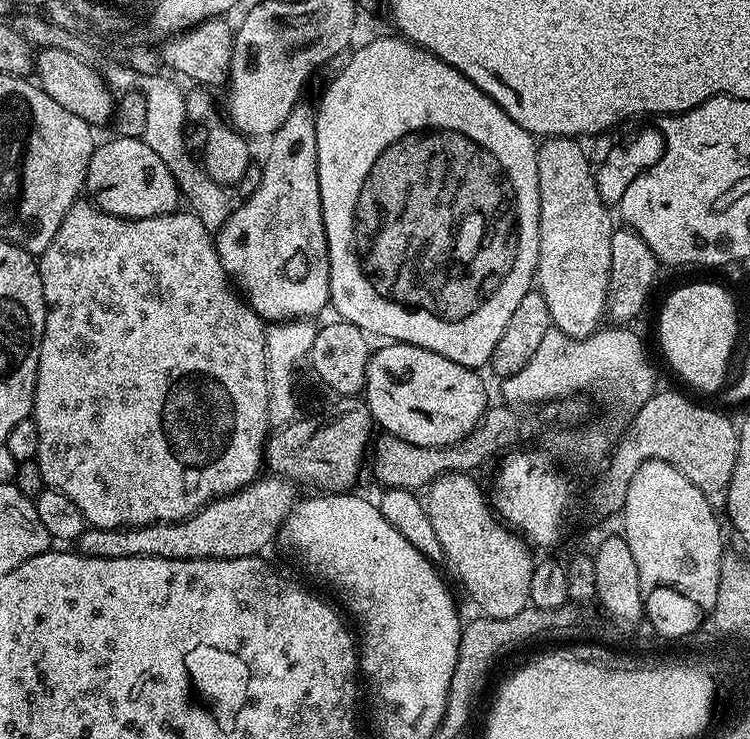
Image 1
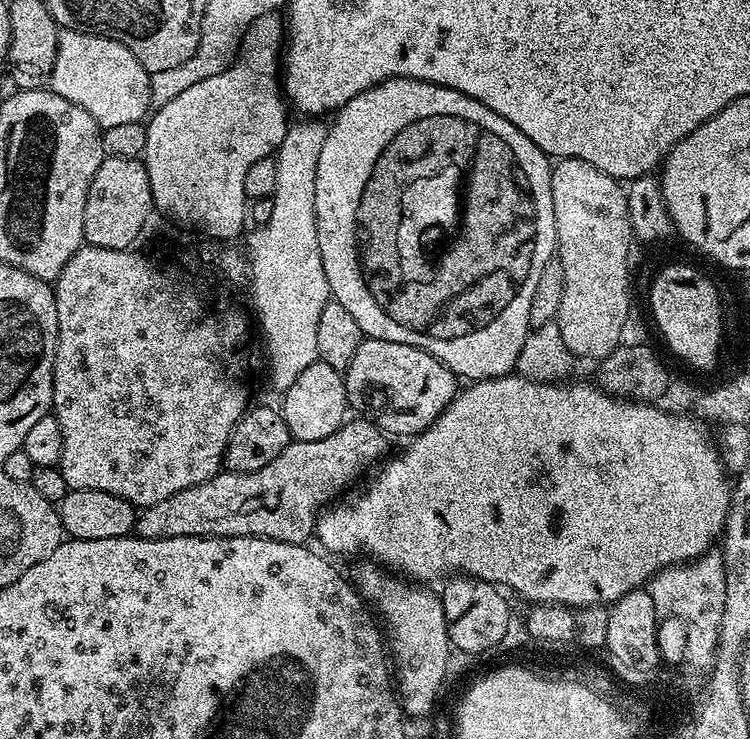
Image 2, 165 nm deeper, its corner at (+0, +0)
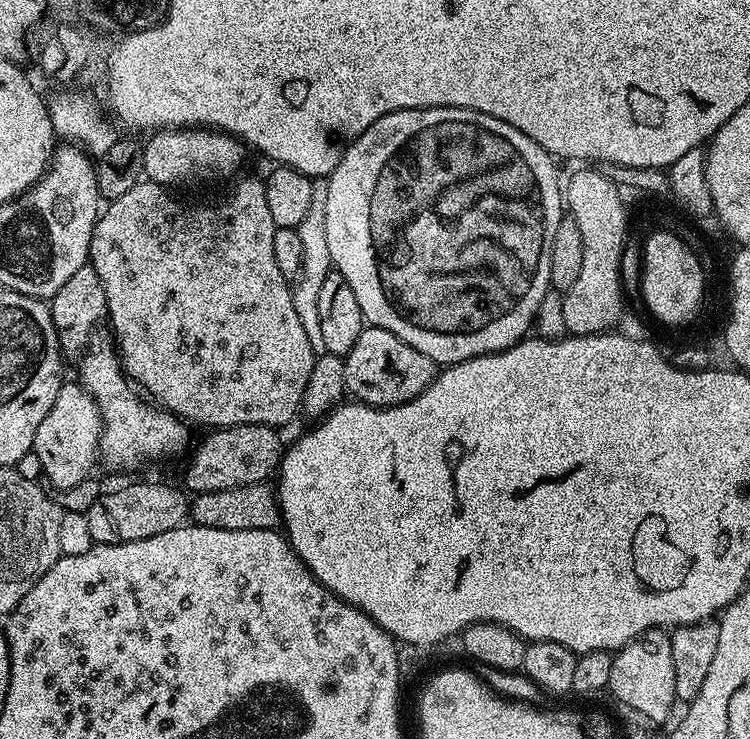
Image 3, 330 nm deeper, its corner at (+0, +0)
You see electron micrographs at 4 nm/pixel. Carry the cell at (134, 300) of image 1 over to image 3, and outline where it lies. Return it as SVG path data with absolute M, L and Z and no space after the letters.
M111 347L94 348L79 357L78 383L92 401L102 425L98 432L99 463L104 463L112 472L132 472L163 456L178 455L188 444L189 425L167 408L147 404L132 389L135 388L133 381L128 379L119 355Z

